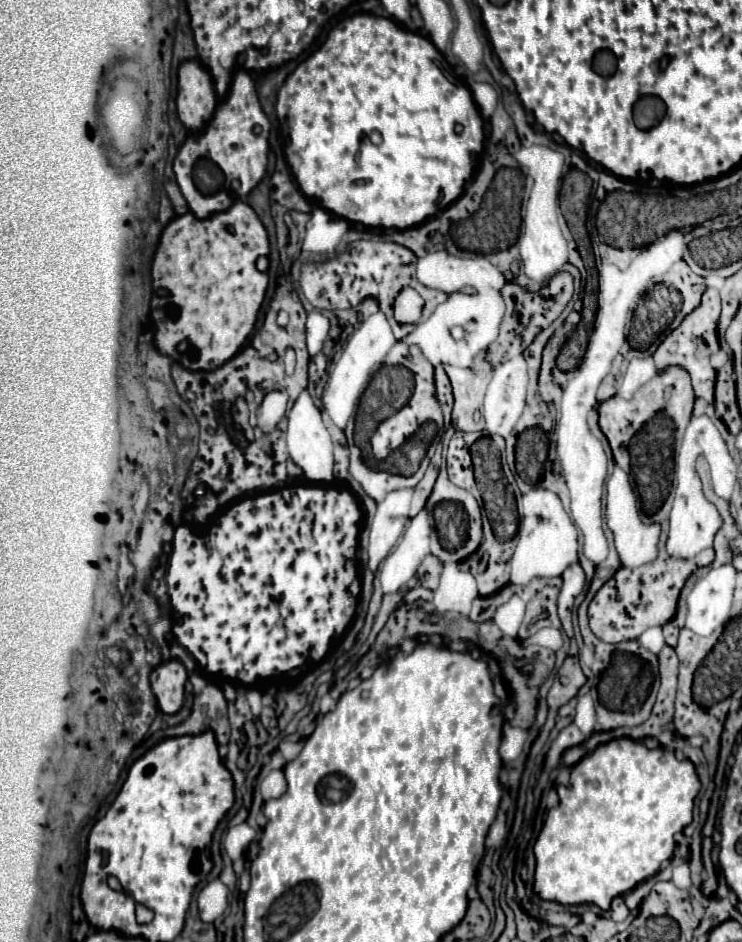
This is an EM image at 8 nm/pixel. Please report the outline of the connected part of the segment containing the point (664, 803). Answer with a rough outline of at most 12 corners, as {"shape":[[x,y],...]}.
{"shape":[[599,745],[559,785],[535,891],[609,909],[671,859],[699,777]]}

